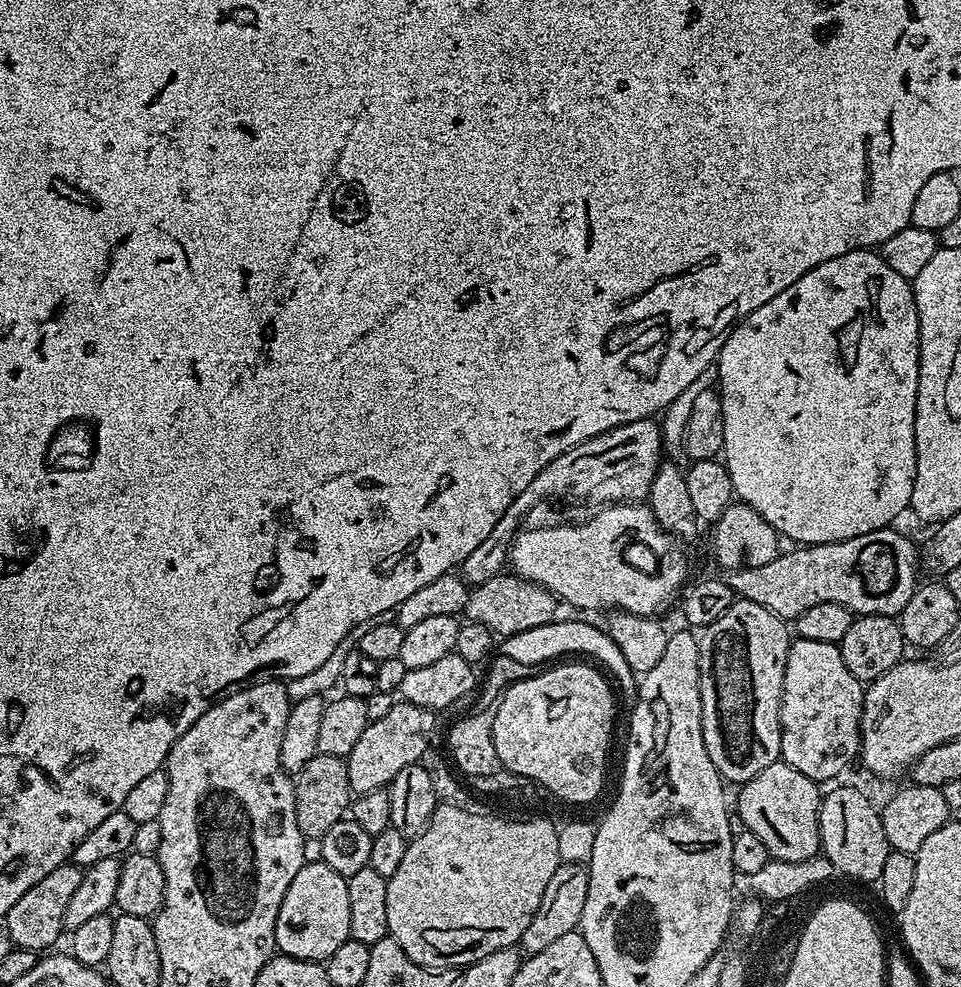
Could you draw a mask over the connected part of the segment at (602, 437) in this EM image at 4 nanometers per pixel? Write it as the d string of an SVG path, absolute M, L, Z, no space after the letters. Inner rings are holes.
M655 419L635 420L598 434L570 450L566 450L554 462L547 464L530 482L530 486L502 514L502 518L490 530L490 534L458 565L458 572L469 585L475 586L501 575L505 567L512 538L521 527L520 519L539 500L552 500L555 496L573 496L576 500L601 500L601 505L621 502L640 502L648 495L650 482L654 482L656 468L662 463L660 426Z

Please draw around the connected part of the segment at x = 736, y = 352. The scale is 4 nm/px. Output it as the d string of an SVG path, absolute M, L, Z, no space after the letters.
M879 251L847 252L802 274L798 282L786 286L782 294L774 294L770 302L758 306L758 310L745 316L725 335L715 364L718 395L722 402L722 461L729 472L735 499L758 510L758 514L762 514L762 518L766 518L766 522L770 522L770 526L785 541L796 540L792 542L800 546L842 542L858 534L870 534L879 528L895 525L895 520L909 511L912 479L916 473L914 422L920 377L920 323L911 283L902 278L902 274L896 274Z

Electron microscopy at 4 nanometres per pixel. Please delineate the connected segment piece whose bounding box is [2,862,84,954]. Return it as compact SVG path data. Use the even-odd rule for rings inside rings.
M65 862L57 866L53 872L46 874L42 882L38 882L18 902L14 902L12 909L2 918L3 927L8 929L8 937L17 948L25 948L28 951L40 954L48 948L60 932L65 931L64 915L66 906L70 904L70 898L74 896L74 890L78 890L78 882L82 882L83 871L71 862Z

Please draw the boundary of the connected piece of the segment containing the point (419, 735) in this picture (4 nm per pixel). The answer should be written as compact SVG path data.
M396 702L390 710L386 710L384 717L368 723L366 730L362 730L362 738L354 742L354 750L350 750L346 757L348 784L353 793L388 788L398 770L420 763L423 752L430 747L430 740L424 735L432 728L432 716L433 713L422 706Z

